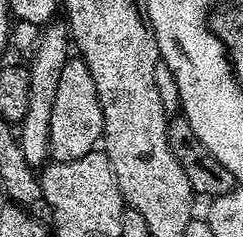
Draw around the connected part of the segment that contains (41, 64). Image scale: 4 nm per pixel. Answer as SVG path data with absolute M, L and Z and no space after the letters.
M55 20L41 27L38 43L32 51L30 71L30 95L28 96L28 112L24 112L24 120L16 130L18 147L24 152L24 160L33 168L42 168L50 158L49 125L52 119L52 108L55 103L56 88L59 87L60 72L72 57L72 39L70 27L65 21Z

